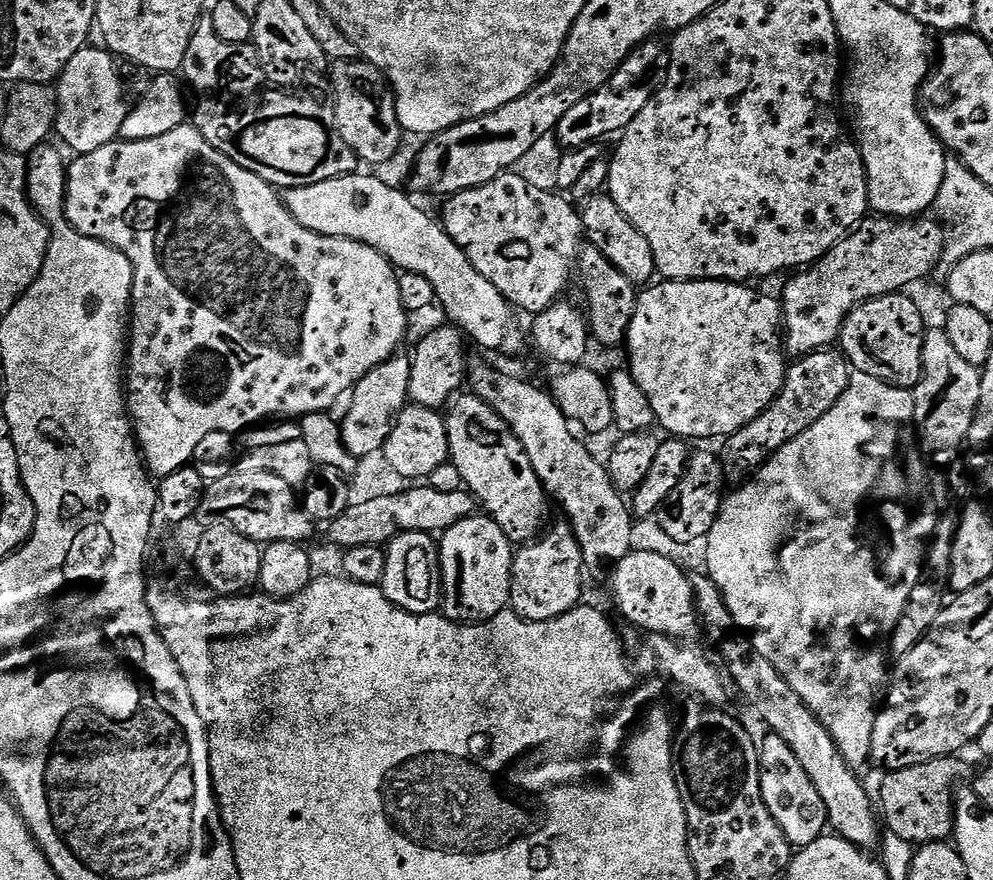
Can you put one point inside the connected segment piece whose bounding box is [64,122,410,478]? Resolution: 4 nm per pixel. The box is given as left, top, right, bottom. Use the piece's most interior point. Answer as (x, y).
(239, 315)

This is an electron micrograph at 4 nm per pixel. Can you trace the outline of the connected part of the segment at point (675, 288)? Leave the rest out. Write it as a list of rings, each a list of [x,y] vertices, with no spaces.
[[[664,280],[659,283],[645,287],[636,297],[636,309],[630,318],[626,337],[629,364],[627,367],[638,382],[638,386],[642,386],[642,394],[646,394],[646,398],[650,398],[652,413],[656,415],[656,424],[664,427],[668,431],[665,433],[669,437],[695,442],[695,440],[712,440],[715,436],[720,436],[719,438],[733,436],[735,432],[742,430],[742,426],[746,426],[754,418],[758,418],[758,414],[762,414],[762,410],[766,410],[766,406],[770,406],[770,402],[780,393],[780,388],[784,384],[786,353],[782,343],[781,301],[777,297],[775,300],[774,297],[752,288],[756,286],[731,280]]]

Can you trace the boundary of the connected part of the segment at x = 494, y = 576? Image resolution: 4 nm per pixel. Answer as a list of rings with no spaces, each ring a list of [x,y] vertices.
[[[473,514],[462,518],[462,522],[454,522],[439,537],[440,569],[442,570],[442,590],[440,608],[447,620],[457,622],[483,622],[494,618],[498,613],[509,607],[512,595],[512,558],[514,545],[506,538],[502,526],[494,522],[487,514]]]

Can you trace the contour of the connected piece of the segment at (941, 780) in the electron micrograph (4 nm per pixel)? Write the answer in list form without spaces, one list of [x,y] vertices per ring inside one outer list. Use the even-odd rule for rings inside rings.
[[[943,756],[918,766],[906,766],[906,770],[887,773],[878,799],[883,827],[913,846],[947,841],[952,836],[954,797],[961,783],[958,761],[956,756]]]

